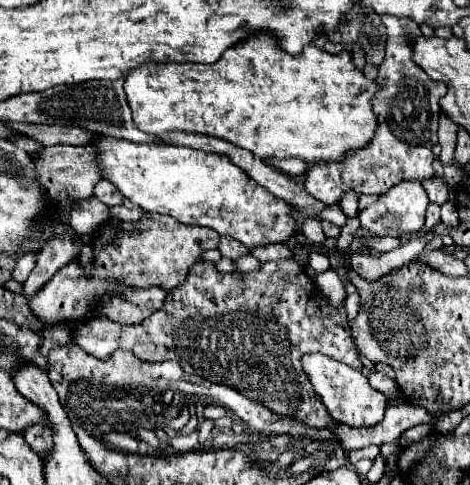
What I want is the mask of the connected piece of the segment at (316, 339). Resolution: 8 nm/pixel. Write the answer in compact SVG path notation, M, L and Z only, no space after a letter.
M295 257L261 263L261 267L251 273L239 273L239 271L237 273L219 273L213 269L211 263L199 261L189 269L187 279L167 293L163 309L153 313L143 323L121 325L121 323L115 323L107 317L95 317L89 323L79 325L77 331L73 333L73 337L81 349L85 349L87 353L101 357L101 359L109 359L109 355L117 349L131 351L135 357L139 357L143 361L173 359L183 367L185 373L207 377L213 383L227 385L227 387L239 391L241 395L245 395L257 403L263 403L265 407L269 407L271 411L275 411L279 415L295 415L303 423L309 423L311 427L327 427L331 431L335 429L335 435L341 439L341 443L347 451L369 447L369 445L381 447L385 443L397 441L403 431L407 431L419 423L429 423L429 425L435 423L427 411L423 411L421 407L413 407L409 403L389 407L385 411L383 421L373 427L353 429L347 425L337 425L329 417L329 413L325 411L325 405L313 393L313 387L307 381L307 375L303 373L301 357L305 353L319 351L319 353L327 353L329 357L333 357L337 361L343 361L345 365L349 365L353 369L361 369L363 365L359 361L359 353L357 353L357 349L351 341L349 329L347 329L345 309L333 309L327 303L325 295L305 275L303 267L299 265L299 261Z

